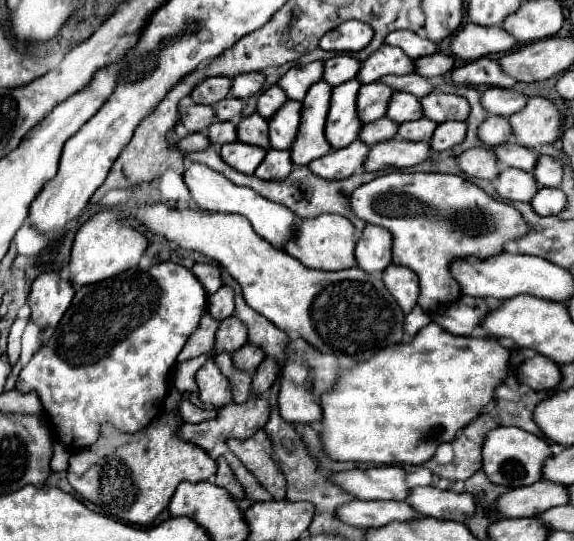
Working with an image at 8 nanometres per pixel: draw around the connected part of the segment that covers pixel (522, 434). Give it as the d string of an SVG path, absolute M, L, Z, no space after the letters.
M498 427L488 433L484 447L482 447L482 469L486 477L496 483L510 489L532 485L534 481L542 479L542 467L544 461L550 457L550 447L546 441L536 439L536 435L520 429L520 427Z

